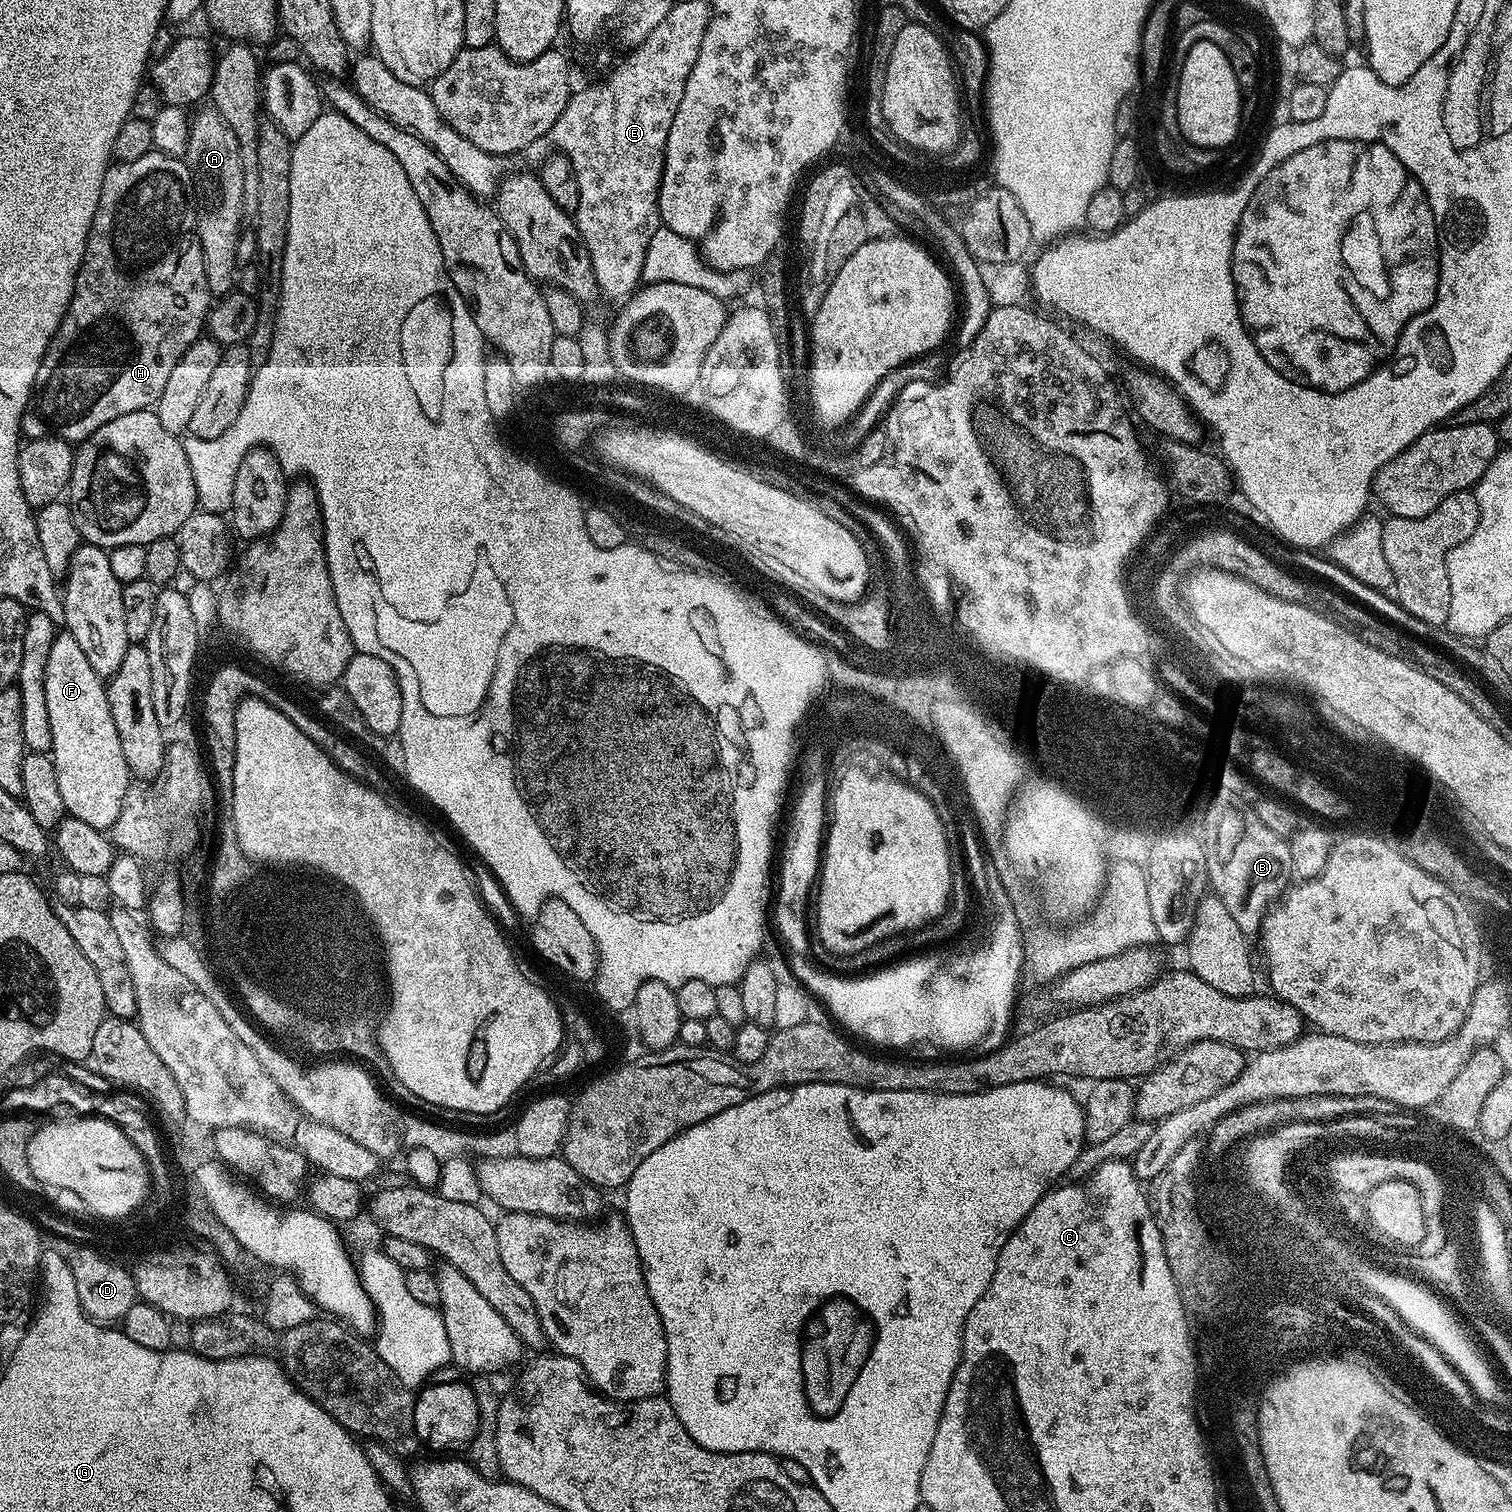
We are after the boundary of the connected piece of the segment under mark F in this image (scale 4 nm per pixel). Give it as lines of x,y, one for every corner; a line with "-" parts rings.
66,630
57,631
54,646
50,646
50,658
46,658
44,685
46,714
50,714
52,735
50,755
58,774
58,790
62,793
65,813
96,829
108,830
119,818
122,800
130,785
130,773
115,730
114,718
110,714
105,677
99,676
94,666
90,666
90,661
86,659
86,654
82,654
78,642

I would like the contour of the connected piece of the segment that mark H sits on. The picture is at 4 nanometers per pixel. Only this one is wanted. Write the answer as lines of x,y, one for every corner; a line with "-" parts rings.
155,150
142,154
142,158
134,158
134,162
116,162
108,167
102,182
102,194
98,198
98,210
94,210
92,225
88,231
88,241
80,269
76,275
74,294
70,298
70,306
42,358
42,366
38,366
36,386
34,389
34,408
44,415
51,431
62,440
83,442
94,430
106,426
106,422
114,422
114,418
122,418
122,414
130,414
134,410
152,408
162,394
162,388
169,381
170,370
178,365
182,354
192,343
202,336
208,319
208,309
212,307
214,297
207,288
206,274
203,272
203,258
200,244
196,239
196,210
192,194
192,179
187,163
181,157
162,154

